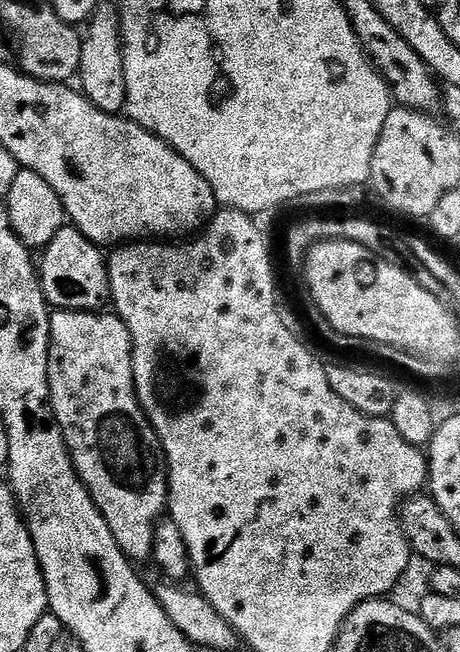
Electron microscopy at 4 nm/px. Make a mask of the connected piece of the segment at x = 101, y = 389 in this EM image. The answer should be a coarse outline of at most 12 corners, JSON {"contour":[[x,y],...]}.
{"contour":[[51,313],[48,399],[129,560],[168,473],[119,316]]}

